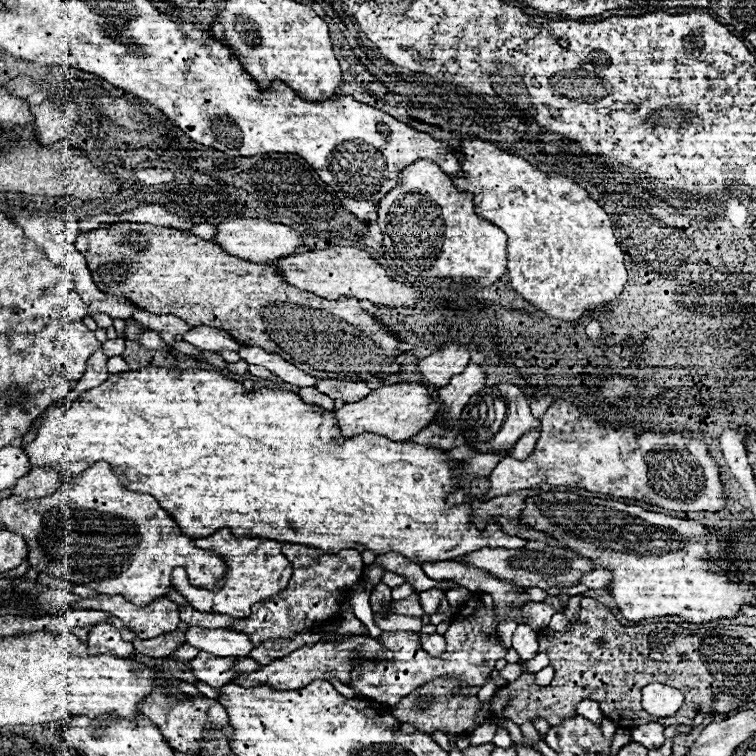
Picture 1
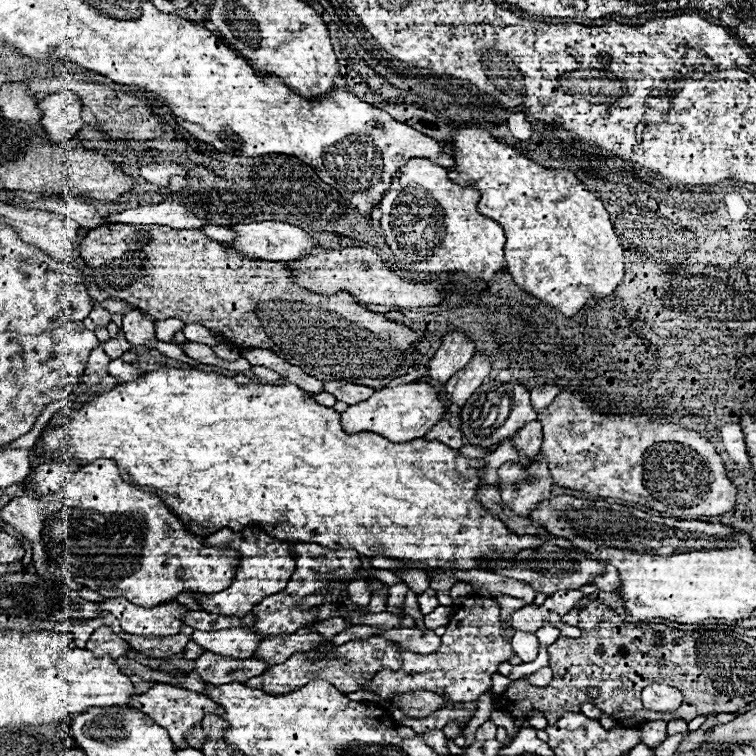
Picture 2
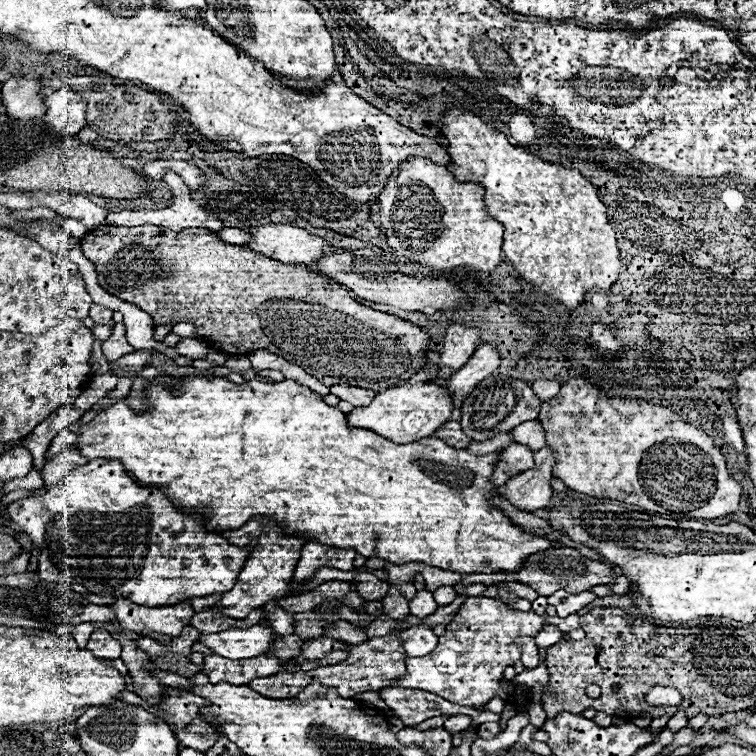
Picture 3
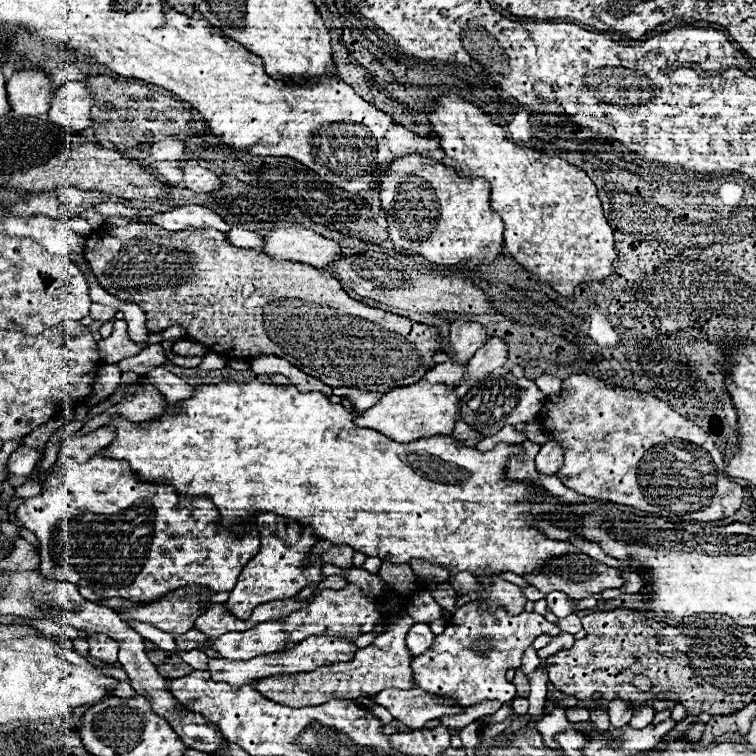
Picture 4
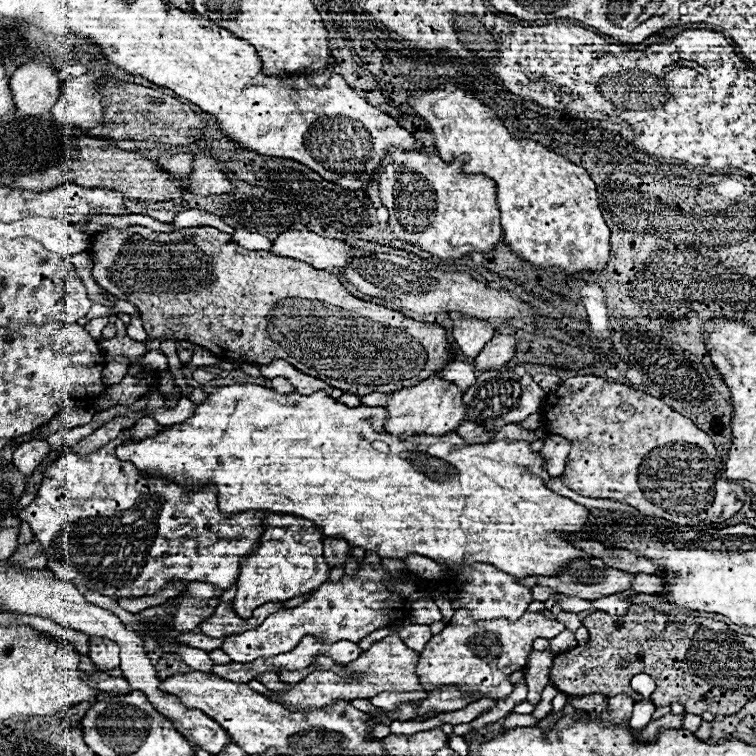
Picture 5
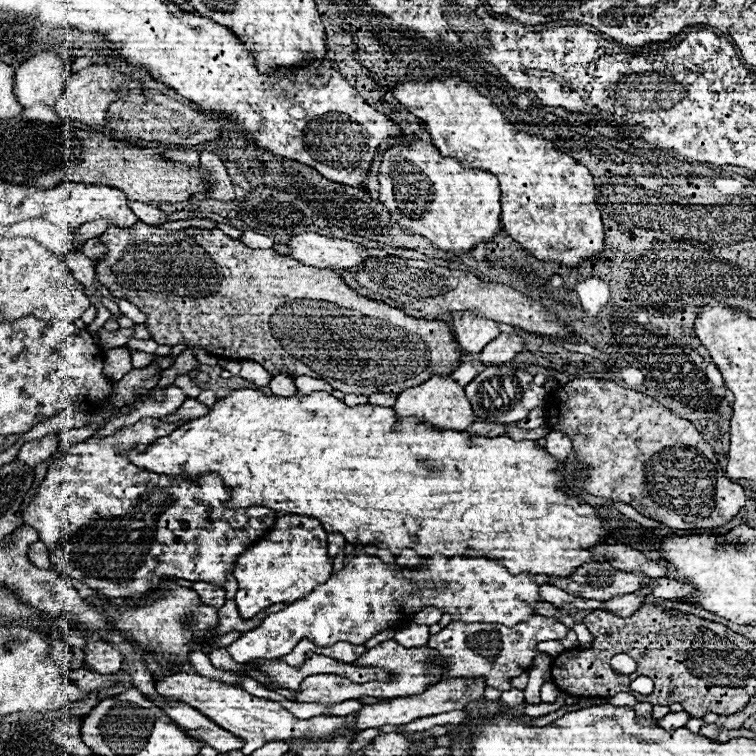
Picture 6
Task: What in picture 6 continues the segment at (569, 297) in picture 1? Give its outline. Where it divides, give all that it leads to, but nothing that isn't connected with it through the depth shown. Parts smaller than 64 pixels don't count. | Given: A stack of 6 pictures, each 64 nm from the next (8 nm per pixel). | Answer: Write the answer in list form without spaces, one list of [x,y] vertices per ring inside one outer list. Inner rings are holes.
[[[458,76],[432,82],[400,82],[394,94],[400,104],[408,108],[408,112],[426,124],[428,132],[432,134],[432,144],[440,150],[442,156],[458,158],[466,162],[464,168],[488,170],[498,178],[502,190],[502,226],[514,242],[530,252],[530,256],[542,262],[556,262],[568,268],[576,268],[584,260],[594,260],[604,250],[604,224],[594,202],[594,182],[586,166],[554,148],[552,142],[514,130],[514,124],[510,124],[488,98],[480,96]]]

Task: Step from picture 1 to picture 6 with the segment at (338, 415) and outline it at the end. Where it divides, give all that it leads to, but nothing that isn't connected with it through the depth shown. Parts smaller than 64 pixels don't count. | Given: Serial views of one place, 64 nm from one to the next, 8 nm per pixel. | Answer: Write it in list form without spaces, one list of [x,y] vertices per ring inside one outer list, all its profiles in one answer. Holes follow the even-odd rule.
[[[432,376],[430,380],[426,380],[420,386],[402,390],[396,396],[396,402],[392,408],[394,408],[398,420],[416,418],[418,422],[428,424],[436,430],[438,428],[440,430],[464,430],[464,428],[468,428],[468,424],[474,422],[474,412],[472,412],[472,406],[468,404],[468,400],[464,396],[464,388],[458,386],[448,376]]]

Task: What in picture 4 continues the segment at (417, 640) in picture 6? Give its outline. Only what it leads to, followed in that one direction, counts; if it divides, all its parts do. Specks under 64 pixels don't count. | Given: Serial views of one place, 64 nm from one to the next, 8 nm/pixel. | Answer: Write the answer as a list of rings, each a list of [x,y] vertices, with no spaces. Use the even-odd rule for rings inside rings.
[[[414,624],[406,634],[406,646],[412,656],[424,654],[434,644],[434,634],[428,624]]]

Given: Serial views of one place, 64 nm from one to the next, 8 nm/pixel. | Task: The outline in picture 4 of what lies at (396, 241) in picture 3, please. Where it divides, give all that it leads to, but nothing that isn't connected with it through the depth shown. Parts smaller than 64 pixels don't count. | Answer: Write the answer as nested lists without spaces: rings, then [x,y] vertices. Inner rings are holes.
[[[408,154],[390,164],[380,192],[390,240],[398,244],[396,250],[402,250],[402,254],[416,254],[440,266],[454,266],[470,260],[492,264],[498,258],[504,224],[490,208],[490,184],[486,180],[460,178],[452,168],[436,160]]]

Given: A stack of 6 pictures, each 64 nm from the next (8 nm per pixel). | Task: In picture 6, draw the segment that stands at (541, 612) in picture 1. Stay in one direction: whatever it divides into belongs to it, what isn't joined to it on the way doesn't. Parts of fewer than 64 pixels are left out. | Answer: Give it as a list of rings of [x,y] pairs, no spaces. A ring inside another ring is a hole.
[[[532,614],[526,622],[520,622],[512,628],[504,624],[466,624],[460,620],[452,620],[440,634],[430,636],[426,646],[434,650],[436,658],[446,666],[446,672],[440,676],[440,680],[482,678],[486,686],[500,688],[504,682],[510,682],[530,668],[530,660],[538,652],[538,642],[560,640],[562,636],[566,636],[566,632],[568,628],[562,622],[538,614]]]

